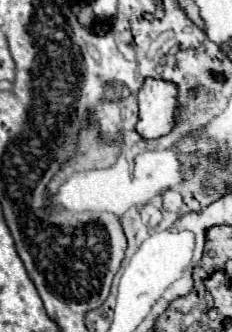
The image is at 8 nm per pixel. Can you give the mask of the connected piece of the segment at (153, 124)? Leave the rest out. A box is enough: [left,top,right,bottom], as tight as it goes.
[138,79,176,139]

